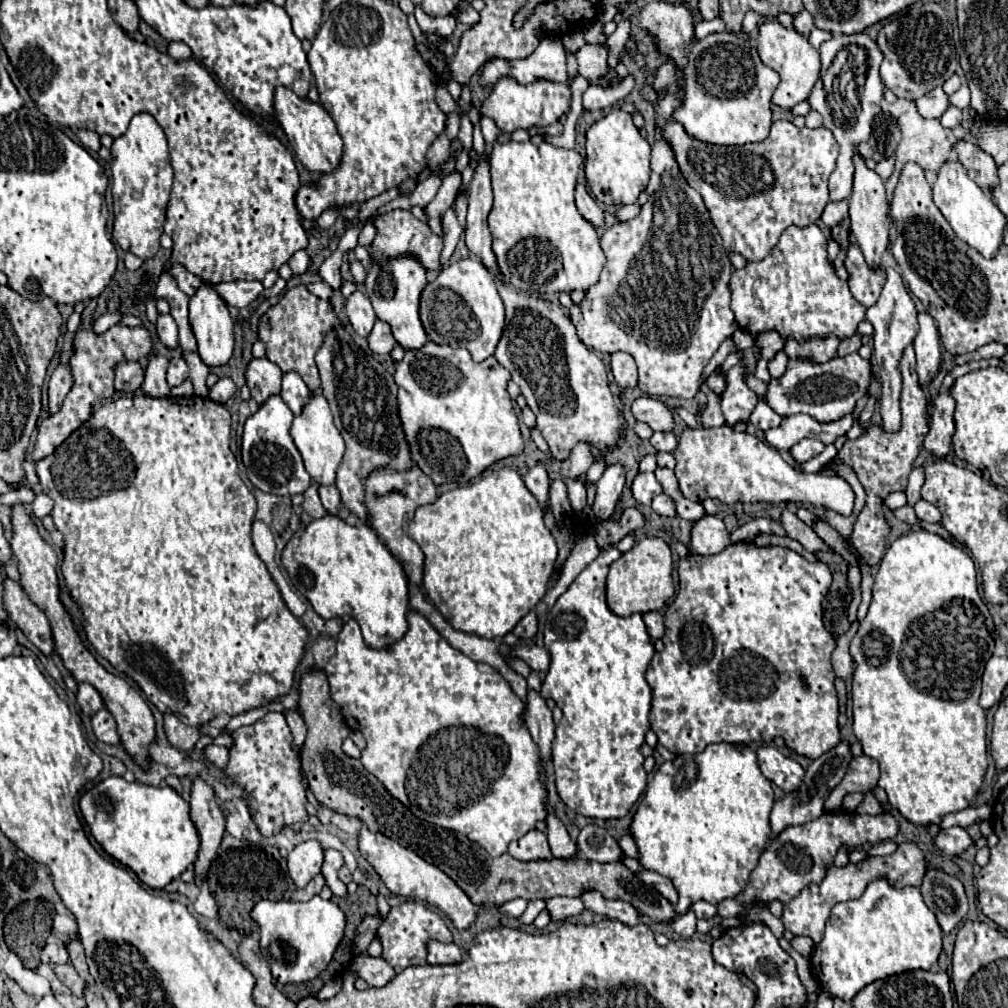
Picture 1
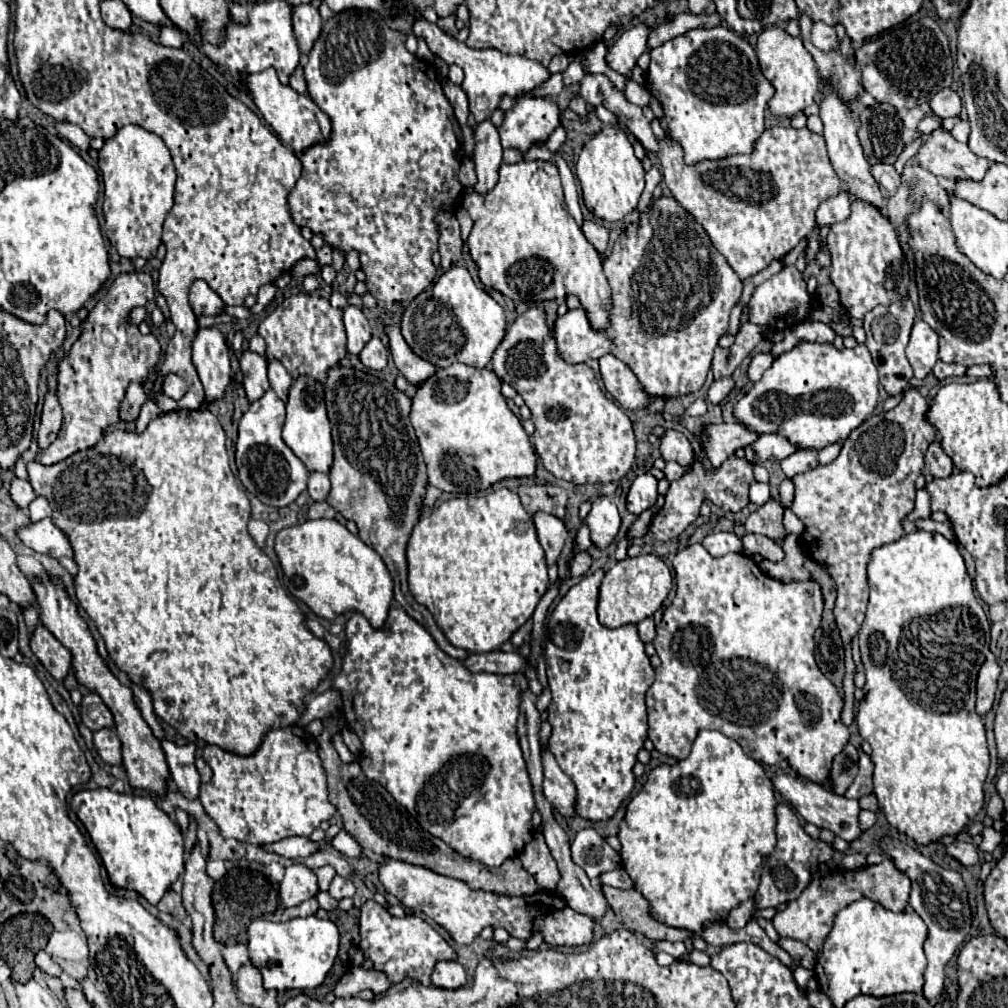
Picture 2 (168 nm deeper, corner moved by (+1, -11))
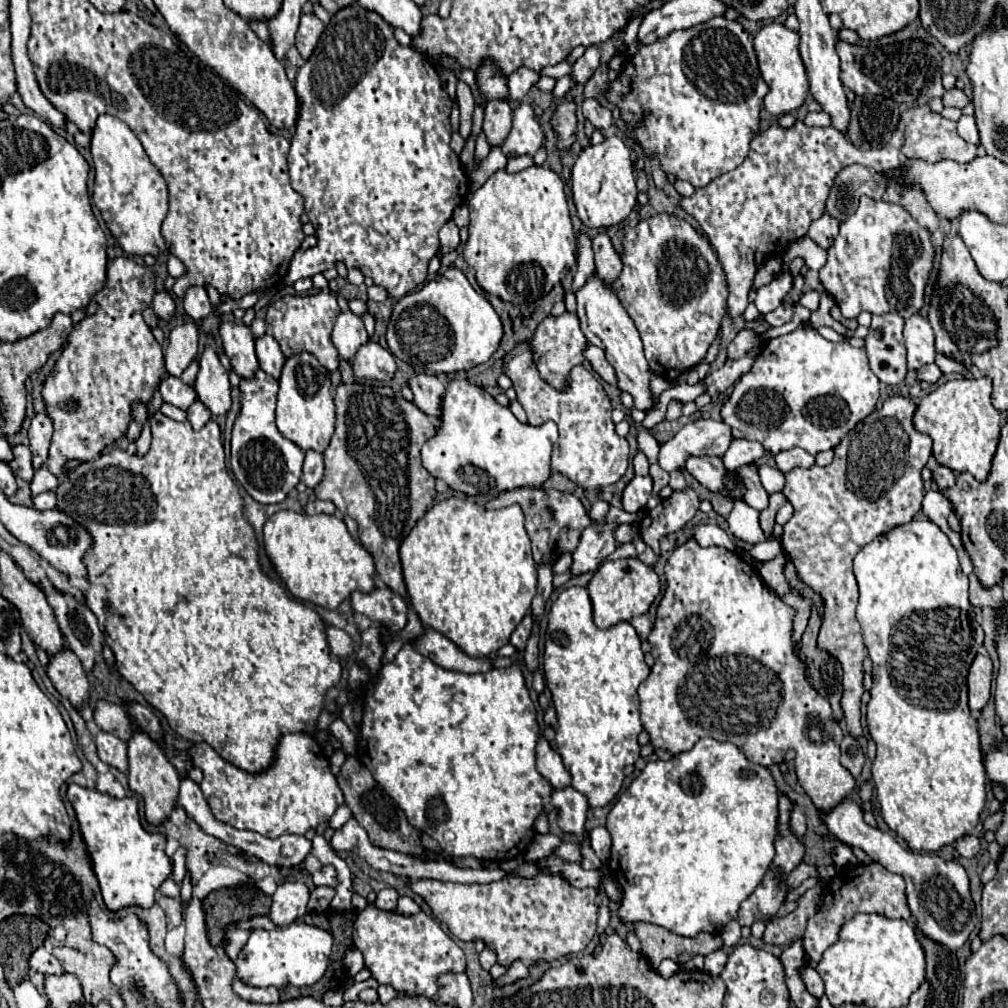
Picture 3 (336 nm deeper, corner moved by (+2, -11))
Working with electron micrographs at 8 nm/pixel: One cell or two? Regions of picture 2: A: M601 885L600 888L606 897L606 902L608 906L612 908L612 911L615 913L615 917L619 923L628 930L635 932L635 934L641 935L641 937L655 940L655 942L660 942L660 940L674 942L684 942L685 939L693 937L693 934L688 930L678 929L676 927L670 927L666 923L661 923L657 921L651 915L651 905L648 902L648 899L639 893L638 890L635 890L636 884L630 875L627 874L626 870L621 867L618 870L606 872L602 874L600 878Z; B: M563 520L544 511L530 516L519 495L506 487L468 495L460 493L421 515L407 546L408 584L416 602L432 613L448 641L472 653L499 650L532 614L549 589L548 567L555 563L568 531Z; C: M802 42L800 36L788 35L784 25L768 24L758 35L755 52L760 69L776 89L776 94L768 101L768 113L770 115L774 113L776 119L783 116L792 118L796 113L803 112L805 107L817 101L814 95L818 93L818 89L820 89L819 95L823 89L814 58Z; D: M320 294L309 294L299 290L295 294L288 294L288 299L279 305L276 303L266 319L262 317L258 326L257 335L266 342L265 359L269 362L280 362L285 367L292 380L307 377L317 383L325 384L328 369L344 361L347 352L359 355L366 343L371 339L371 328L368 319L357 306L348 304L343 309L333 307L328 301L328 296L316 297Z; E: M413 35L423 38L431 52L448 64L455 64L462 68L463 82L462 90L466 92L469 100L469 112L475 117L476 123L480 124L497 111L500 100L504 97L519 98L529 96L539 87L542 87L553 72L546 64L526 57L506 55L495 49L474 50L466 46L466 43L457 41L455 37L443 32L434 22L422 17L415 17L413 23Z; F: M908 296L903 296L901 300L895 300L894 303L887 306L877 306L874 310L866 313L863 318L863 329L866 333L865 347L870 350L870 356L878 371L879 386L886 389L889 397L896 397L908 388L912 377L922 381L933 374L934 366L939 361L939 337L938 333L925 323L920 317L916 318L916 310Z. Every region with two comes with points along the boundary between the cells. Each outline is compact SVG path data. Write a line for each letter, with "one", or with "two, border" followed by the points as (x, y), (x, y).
A: two, border (601, 884), (618, 887), (634, 889)
B: two, border (533, 516), (532, 520), (537, 540), (548, 566)
C: one
D: two, border (343, 309), (342, 322), (346, 336), (345, 344), (347, 351)
E: one
F: two, border (915, 317), (905, 348), (905, 355), (913, 375)

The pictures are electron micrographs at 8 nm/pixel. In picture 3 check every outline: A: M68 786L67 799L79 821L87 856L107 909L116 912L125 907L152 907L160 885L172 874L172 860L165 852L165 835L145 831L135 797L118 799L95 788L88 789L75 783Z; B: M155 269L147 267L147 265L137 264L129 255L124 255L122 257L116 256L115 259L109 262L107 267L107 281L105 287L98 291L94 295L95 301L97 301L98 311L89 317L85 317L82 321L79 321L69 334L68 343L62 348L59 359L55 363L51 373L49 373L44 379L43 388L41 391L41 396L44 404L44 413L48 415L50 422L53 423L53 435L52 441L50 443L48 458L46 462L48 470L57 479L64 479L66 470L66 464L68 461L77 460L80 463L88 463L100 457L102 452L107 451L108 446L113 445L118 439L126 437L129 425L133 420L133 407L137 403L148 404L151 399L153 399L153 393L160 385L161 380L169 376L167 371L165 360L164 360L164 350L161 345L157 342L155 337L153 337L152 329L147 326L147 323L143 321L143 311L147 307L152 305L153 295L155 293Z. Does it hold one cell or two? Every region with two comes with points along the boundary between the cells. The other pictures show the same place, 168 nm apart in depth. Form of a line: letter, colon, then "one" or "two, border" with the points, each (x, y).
A: one
B: one

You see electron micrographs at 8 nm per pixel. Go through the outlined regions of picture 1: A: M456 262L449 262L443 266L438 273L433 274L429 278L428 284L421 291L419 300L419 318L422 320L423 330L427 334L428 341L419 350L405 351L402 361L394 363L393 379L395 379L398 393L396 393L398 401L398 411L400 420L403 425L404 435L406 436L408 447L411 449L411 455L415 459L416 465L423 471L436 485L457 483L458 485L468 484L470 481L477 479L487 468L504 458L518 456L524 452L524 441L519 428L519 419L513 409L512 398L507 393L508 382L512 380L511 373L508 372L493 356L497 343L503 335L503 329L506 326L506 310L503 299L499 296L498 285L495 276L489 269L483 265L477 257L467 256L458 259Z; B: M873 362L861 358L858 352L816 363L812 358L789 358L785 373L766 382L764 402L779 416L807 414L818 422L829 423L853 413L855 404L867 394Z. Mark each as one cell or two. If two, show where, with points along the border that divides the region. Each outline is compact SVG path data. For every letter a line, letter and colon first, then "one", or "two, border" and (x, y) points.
A: two, border (428, 341), (448, 344), (453, 347), (464, 347), (476, 361), (492, 356)
B: one

